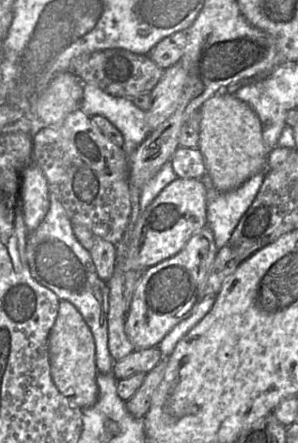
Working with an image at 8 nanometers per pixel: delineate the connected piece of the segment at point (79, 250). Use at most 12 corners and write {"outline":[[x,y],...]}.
{"outline":[[63,205],[26,241],[32,277],[72,303],[113,373],[110,289],[75,237]]}

